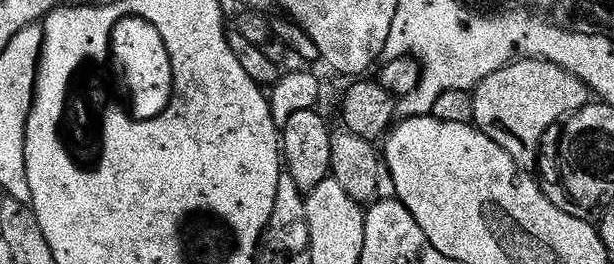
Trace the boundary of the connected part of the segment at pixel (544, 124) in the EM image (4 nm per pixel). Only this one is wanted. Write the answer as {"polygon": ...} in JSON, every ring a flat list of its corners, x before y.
{"polygon":[[520,59,512,61,501,71,489,75,474,90,474,120,473,124,476,129,480,129,493,143,497,143,517,163,520,169,524,171,534,170,534,165,539,161,539,140,560,122,571,116,573,113,580,111,587,106,592,100,592,90,579,77,574,77,562,65,552,61,541,61,538,59]]}

